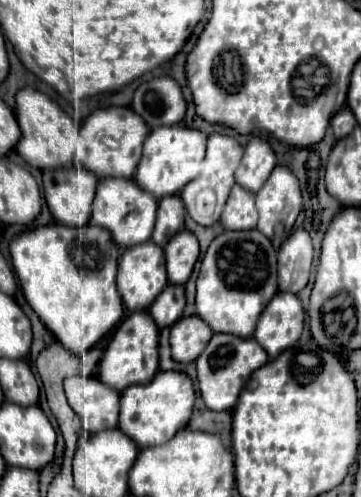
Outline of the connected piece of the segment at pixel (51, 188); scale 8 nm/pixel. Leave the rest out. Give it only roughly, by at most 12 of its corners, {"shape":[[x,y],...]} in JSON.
{"shape":[[79,166],[43,172],[57,222],[89,222],[97,176]]}

